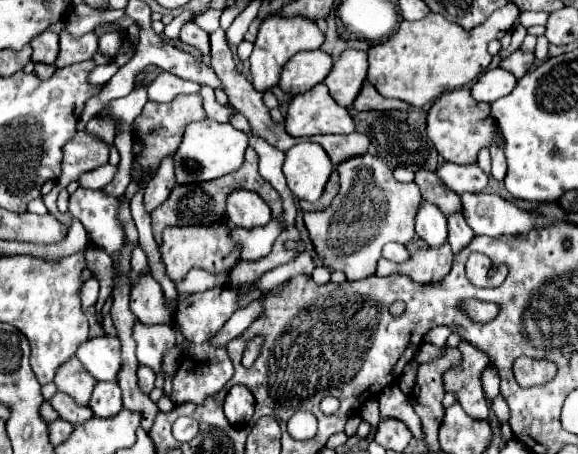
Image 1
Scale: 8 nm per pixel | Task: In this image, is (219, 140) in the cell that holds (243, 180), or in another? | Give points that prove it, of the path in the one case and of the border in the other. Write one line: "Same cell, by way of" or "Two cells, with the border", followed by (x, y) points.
Two cells, with the border (177, 184), (192, 184), (219, 179), (223, 176), (231, 175), (231, 172), (239, 171), (239, 168), (242, 168), (244, 162), (244, 155), (248, 147)

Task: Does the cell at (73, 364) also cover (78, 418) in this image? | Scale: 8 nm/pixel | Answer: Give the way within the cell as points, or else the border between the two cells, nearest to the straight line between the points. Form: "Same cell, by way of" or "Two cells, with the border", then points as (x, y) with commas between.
Two cells, with the border (58, 391), (64, 392), (65, 394), (71, 396), (71, 398), (74, 398), (77, 401), (77, 404), (82, 404), (83, 406), (89, 405)

